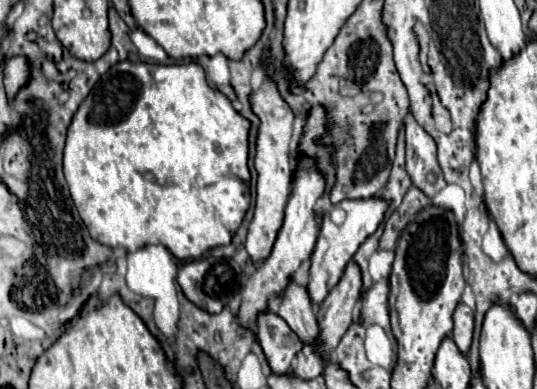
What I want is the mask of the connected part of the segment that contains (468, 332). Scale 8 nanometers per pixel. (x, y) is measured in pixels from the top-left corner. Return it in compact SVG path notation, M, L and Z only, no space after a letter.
M460 302L456 306L456 312L454 312L452 340L456 342L456 346L464 354L468 354L468 348L470 348L470 342L472 342L472 330L474 330L474 312L464 302Z

